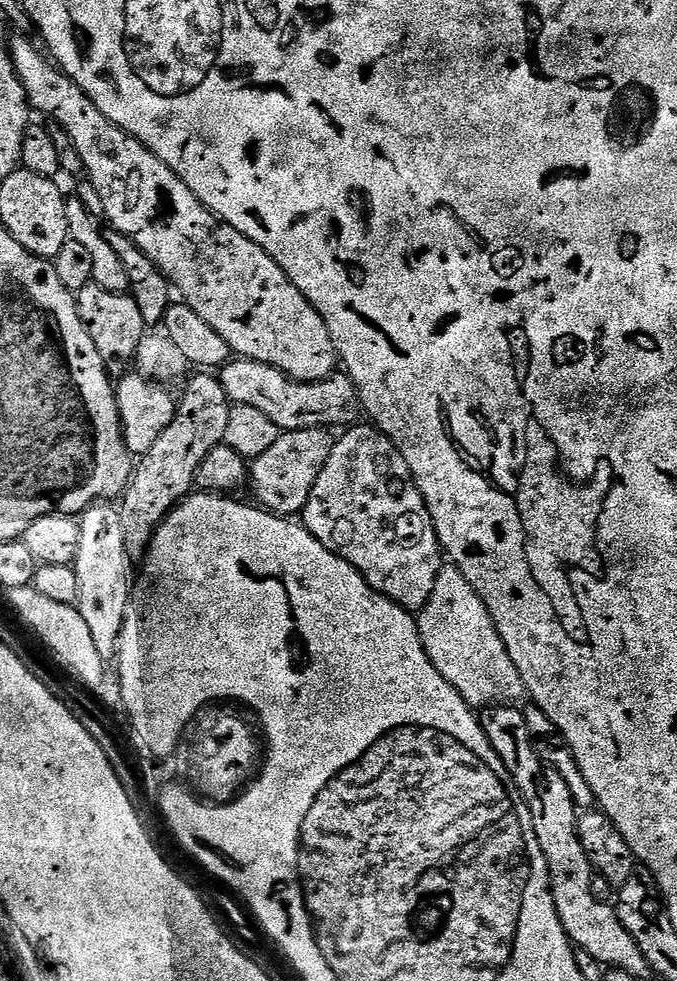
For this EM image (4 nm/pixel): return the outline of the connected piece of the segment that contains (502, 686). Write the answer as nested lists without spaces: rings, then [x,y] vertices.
[[[445,566],[441,568],[434,582],[434,590],[426,602],[426,606],[418,613],[420,637],[424,643],[426,654],[434,662],[446,682],[450,682],[462,694],[462,698],[473,706],[492,706],[497,702],[516,702],[520,695],[525,695],[526,681],[512,661],[512,655],[504,644],[492,614],[483,596],[476,591],[471,582],[461,574],[459,567]]]

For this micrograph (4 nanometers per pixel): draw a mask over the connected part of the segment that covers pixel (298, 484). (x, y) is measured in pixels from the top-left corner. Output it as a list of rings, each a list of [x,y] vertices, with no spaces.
[[[323,428],[285,432],[276,439],[274,446],[270,446],[270,450],[266,450],[266,454],[251,461],[250,480],[253,485],[256,483],[260,491],[259,503],[265,509],[277,514],[303,513],[310,490],[314,490],[314,482],[318,482],[318,474],[322,474],[322,466],[326,466],[326,458],[330,458],[332,453],[332,434]]]

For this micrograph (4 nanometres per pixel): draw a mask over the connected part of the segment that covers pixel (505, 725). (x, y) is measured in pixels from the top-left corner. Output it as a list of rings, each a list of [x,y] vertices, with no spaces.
[[[492,706],[485,712],[488,713],[482,716],[482,723],[488,742],[500,755],[501,765],[528,803],[532,819],[538,822],[540,845],[548,855],[557,908],[565,922],[569,939],[573,945],[581,949],[584,947],[608,964],[630,963],[636,955],[641,955],[641,945],[637,937],[628,931],[621,913],[596,897],[596,888],[592,885],[594,860],[582,839],[582,820],[579,815],[576,817],[576,796],[567,778],[554,765],[544,765],[543,758],[536,753],[528,720],[516,706]]]

